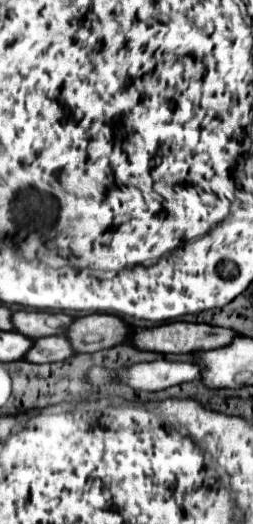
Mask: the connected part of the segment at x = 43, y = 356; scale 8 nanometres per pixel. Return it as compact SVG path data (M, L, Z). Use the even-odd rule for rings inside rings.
M41 337L35 339L33 349L27 353L25 361L31 363L57 363L57 361L67 361L75 355L71 341L67 337Z

